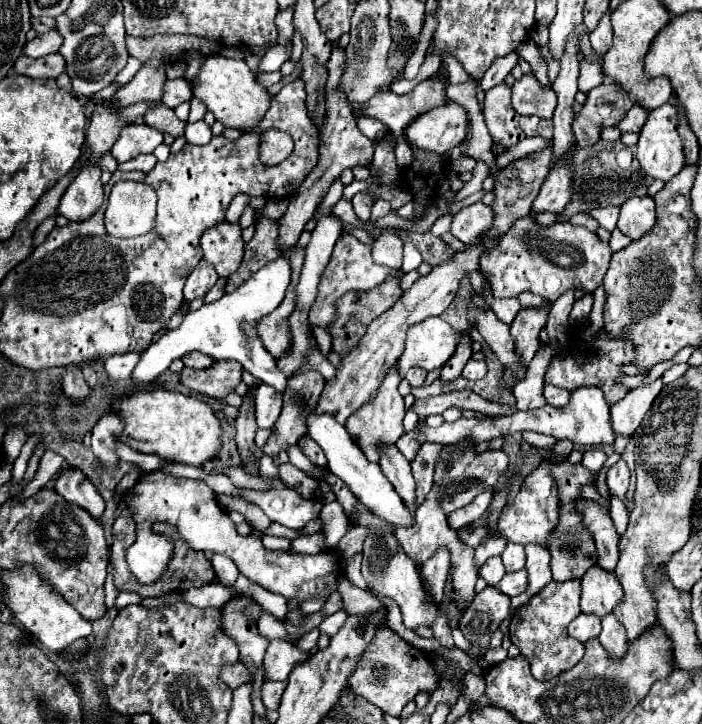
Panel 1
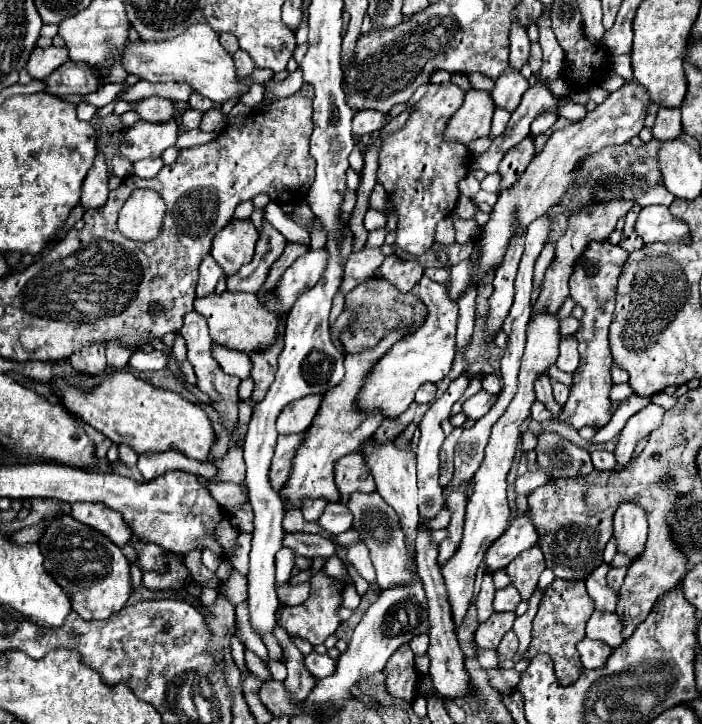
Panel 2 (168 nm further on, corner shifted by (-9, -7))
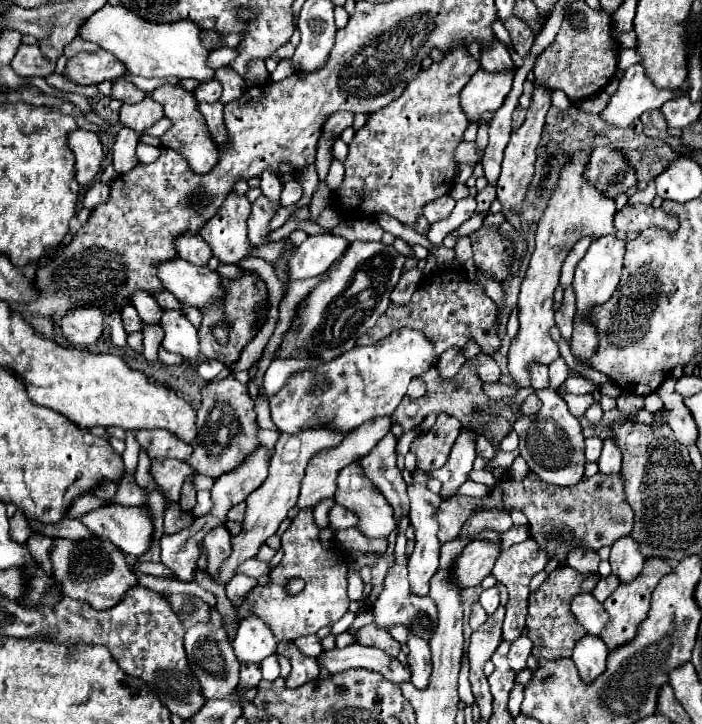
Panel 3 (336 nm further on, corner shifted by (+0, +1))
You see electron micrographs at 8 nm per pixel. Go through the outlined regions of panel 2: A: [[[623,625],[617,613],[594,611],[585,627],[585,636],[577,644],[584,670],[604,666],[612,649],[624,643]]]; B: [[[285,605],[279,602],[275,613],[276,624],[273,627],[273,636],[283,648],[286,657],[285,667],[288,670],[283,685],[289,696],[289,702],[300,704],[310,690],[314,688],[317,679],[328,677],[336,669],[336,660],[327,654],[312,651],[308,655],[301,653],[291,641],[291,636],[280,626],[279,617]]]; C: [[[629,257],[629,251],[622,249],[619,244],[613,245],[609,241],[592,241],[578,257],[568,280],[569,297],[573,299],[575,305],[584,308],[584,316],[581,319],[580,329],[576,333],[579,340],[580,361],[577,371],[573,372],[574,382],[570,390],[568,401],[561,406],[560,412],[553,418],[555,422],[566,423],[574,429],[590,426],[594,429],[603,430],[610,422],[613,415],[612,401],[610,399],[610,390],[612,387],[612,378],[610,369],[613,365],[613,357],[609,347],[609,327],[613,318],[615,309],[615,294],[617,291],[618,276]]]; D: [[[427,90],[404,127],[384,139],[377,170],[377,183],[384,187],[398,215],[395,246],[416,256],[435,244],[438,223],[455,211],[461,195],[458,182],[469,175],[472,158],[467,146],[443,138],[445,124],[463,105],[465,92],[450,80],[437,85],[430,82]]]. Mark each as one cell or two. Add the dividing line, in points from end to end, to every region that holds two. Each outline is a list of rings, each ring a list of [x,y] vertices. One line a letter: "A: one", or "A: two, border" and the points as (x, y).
A: two, border (585, 636), (599, 639), (612, 648)
B: two, border (304, 655), (302, 659), (303, 666), (315, 680)
C: one
D: one

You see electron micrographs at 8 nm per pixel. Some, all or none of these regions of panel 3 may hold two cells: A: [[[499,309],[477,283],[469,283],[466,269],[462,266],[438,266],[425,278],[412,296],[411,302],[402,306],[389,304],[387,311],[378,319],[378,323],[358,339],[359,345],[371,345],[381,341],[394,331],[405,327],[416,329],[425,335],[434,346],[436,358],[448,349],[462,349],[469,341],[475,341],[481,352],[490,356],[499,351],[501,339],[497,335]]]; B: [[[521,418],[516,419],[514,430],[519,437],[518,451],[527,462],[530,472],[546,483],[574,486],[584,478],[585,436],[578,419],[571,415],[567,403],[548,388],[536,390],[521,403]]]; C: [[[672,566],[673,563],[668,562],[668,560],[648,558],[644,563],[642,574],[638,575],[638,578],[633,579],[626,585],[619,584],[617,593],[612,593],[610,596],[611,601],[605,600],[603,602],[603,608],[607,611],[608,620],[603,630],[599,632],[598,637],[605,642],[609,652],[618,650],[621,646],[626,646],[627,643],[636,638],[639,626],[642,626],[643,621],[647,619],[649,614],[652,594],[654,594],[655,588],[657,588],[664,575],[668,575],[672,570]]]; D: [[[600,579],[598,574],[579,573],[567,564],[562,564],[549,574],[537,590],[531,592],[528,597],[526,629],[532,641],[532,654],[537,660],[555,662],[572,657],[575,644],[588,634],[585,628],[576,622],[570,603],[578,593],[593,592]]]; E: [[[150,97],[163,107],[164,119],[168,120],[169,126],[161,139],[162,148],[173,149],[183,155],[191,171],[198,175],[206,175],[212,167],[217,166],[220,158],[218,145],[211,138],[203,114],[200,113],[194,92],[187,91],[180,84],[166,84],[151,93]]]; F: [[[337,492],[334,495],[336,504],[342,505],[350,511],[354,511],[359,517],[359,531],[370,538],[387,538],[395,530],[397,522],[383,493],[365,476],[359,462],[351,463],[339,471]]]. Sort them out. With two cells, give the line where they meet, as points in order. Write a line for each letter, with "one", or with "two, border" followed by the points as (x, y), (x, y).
A: one
B: two, border (536, 392), (541, 402), (540, 408), (532, 415), (523, 416)
C: one
D: one
E: one
F: one

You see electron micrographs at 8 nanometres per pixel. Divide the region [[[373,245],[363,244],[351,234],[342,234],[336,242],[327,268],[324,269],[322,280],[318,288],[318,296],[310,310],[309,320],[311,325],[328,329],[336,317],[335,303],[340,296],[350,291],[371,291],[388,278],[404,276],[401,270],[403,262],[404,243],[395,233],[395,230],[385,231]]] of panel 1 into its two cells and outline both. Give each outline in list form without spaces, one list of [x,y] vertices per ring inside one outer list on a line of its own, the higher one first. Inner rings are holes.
[[[387,230],[374,240],[371,253],[375,263],[386,268],[401,269],[404,243],[395,233],[395,230]]]
[[[342,234],[336,242],[327,268],[324,269],[322,280],[318,288],[318,296],[310,310],[309,320],[311,325],[328,329],[336,317],[335,303],[340,296],[350,291],[371,291],[388,278],[400,278],[404,273],[401,269],[386,268],[375,263],[372,258],[371,245],[363,244],[351,234]]]

